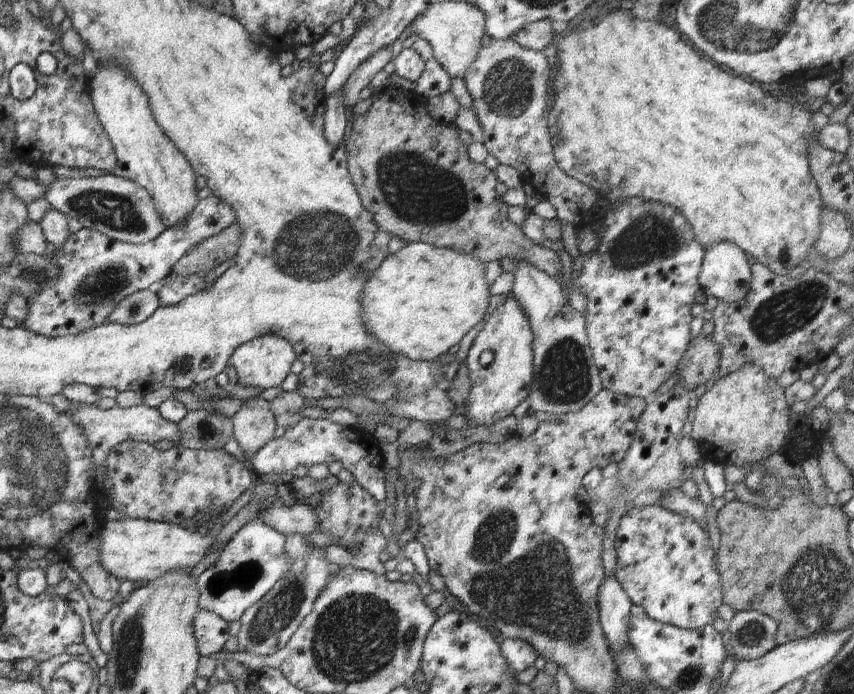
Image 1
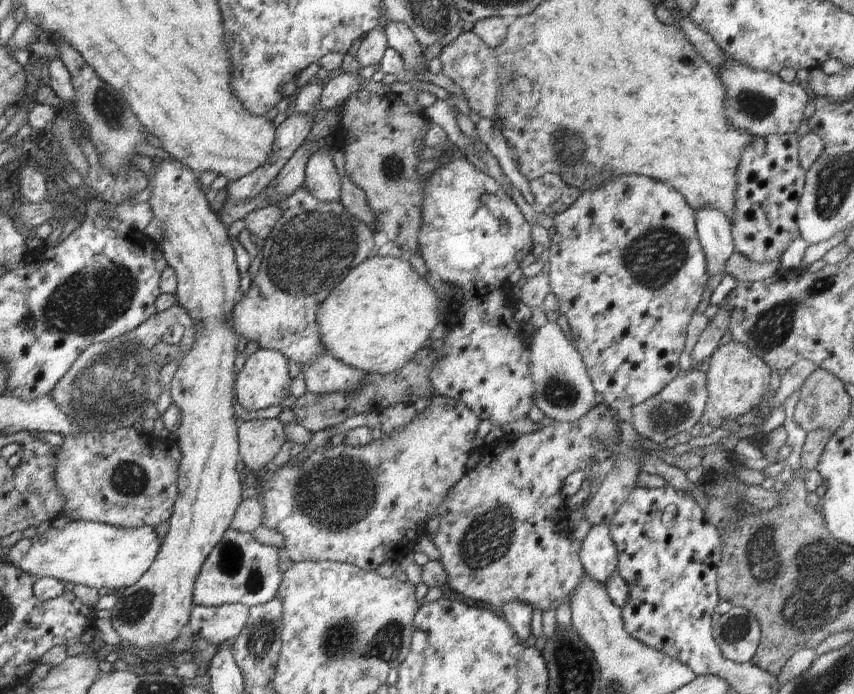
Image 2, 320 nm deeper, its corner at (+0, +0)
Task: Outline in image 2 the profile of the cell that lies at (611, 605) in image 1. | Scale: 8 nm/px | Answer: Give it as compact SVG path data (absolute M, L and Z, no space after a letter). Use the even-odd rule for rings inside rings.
M598 524L591 526L586 534L580 550L583 571L596 580L598 584L606 586L606 580L612 572L617 571L618 554L612 541L609 526Z

